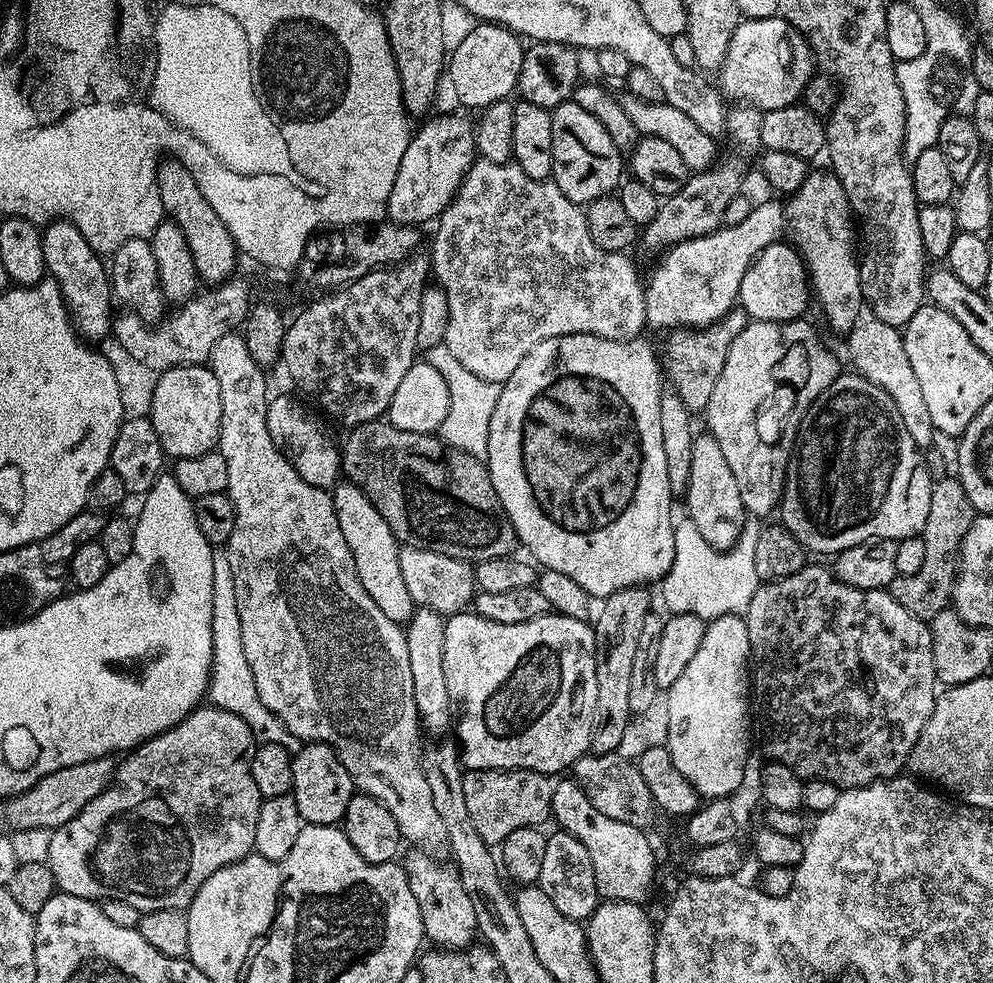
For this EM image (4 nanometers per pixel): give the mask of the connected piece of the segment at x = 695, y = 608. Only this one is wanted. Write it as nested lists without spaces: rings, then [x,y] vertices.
[[[687,518],[681,519],[680,524],[674,527],[674,562],[664,579],[659,581],[660,596],[664,599],[664,604],[672,614],[694,614],[706,622],[714,618],[722,618],[726,614],[743,614],[750,606],[750,598],[754,598],[756,589],[760,587],[762,581],[758,570],[754,570],[754,545],[758,542],[762,524],[759,519],[752,518],[745,523],[740,531],[738,542],[733,548],[726,552],[719,552],[702,534],[698,534],[698,526]]]

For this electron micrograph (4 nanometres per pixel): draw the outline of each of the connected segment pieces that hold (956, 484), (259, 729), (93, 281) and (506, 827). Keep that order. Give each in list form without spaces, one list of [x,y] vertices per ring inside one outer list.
[[[937,479],[932,486],[930,518],[926,518],[922,533],[926,542],[926,559],[922,562],[922,570],[918,570],[918,574],[894,577],[886,589],[894,602],[902,606],[902,610],[910,610],[910,614],[914,614],[919,620],[929,622],[944,608],[949,607],[952,587],[956,585],[960,544],[966,538],[974,519],[974,509],[970,498],[966,498],[966,490],[962,490],[959,479],[951,479]]]
[[[227,551],[214,555],[214,602],[212,603],[212,678],[208,682],[207,699],[215,707],[225,708],[241,716],[252,728],[253,733],[265,744],[277,744],[296,756],[305,746],[278,717],[258,698],[258,686],[254,686],[254,674],[246,662],[242,650],[242,622],[238,622],[238,598],[234,595],[234,574],[230,574]]]
[[[53,220],[42,232],[42,258],[47,275],[60,287],[73,328],[88,342],[107,337],[112,331],[114,319],[110,272],[102,256],[86,242],[82,230],[78,230],[78,226],[69,220]]]
[[[478,768],[465,771],[464,789],[466,790],[466,810],[470,810],[470,819],[474,822],[474,830],[482,834],[482,842],[490,846],[504,843],[514,830],[523,828],[540,828],[544,819],[552,816],[553,781],[543,772],[531,772],[525,768]]]

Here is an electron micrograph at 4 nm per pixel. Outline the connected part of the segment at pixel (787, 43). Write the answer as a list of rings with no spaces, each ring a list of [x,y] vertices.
[[[779,14],[761,20],[741,19],[740,25],[730,38],[730,46],[720,64],[718,75],[720,75],[718,87],[729,101],[752,104],[763,113],[770,110],[782,110],[786,106],[797,103],[808,81],[814,75],[812,48],[805,42],[804,36],[797,28],[790,26]]]

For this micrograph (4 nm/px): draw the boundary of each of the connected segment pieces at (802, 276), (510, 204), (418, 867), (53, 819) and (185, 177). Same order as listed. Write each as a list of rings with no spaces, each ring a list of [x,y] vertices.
[[[777,242],[763,248],[746,274],[742,274],[738,304],[748,315],[749,321],[781,324],[787,320],[799,320],[805,315],[808,294],[810,298],[810,277],[800,252],[791,243]]]
[[[477,158],[472,161],[456,196],[438,217],[436,225],[436,237],[432,240],[432,248],[430,247],[431,275],[435,283],[443,289],[449,308],[449,322],[446,323],[443,343],[450,350],[450,354],[454,354],[454,358],[458,358],[462,366],[466,366],[466,370],[478,374],[483,380],[503,385],[504,381],[510,378],[510,374],[518,370],[522,358],[526,358],[526,354],[530,354],[530,350],[534,350],[538,342],[546,342],[546,338],[558,338],[566,334],[594,334],[611,340],[635,340],[643,333],[640,331],[646,328],[645,285],[642,280],[640,284],[640,276],[636,273],[635,266],[627,260],[629,257],[625,253],[602,250],[602,246],[598,246],[594,238],[590,238],[590,226],[586,226],[584,208],[570,202],[570,198],[566,198],[566,194],[562,194],[562,190],[558,190],[558,186],[552,183],[551,179],[530,178],[530,174],[522,174],[522,170],[514,162],[499,164]]]
[[[424,850],[413,851],[413,856],[406,863],[410,890],[418,902],[418,910],[422,914],[422,926],[425,937],[433,940],[435,947],[440,950],[459,950],[469,947],[472,939],[477,939],[478,929],[474,906],[470,903],[470,894],[462,890],[460,873],[455,867],[443,868],[431,860],[429,853]]]
[[[100,756],[96,760],[83,760],[78,766],[66,766],[62,770],[54,770],[54,774],[46,774],[34,786],[22,794],[11,797],[4,808],[4,820],[9,829],[17,828],[60,828],[70,818],[74,818],[102,790],[112,783],[114,760],[112,756]]]
[[[173,158],[161,159],[156,168],[156,185],[158,194],[162,198],[165,213],[171,217],[182,230],[186,242],[190,246],[190,254],[194,254],[194,266],[199,279],[223,282],[233,275],[236,268],[238,249],[226,222],[218,218],[218,210],[206,202],[202,190],[196,185],[192,172],[181,162]]]

